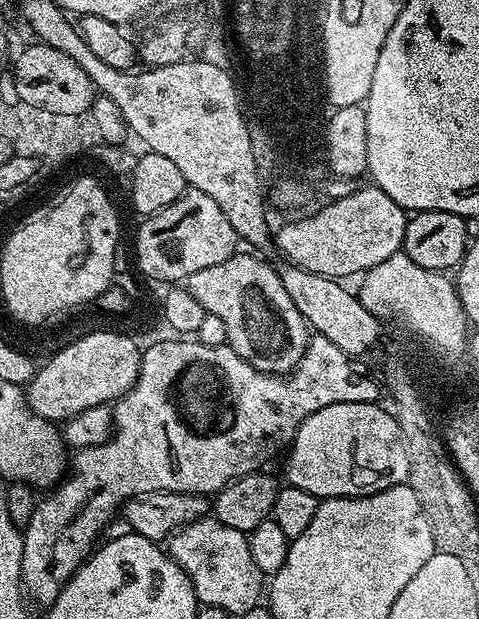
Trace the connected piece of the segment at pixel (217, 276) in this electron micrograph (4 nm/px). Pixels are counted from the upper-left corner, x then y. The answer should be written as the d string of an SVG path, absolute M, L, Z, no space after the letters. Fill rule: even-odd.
M237 254L226 258L226 262L218 262L218 266L206 266L206 270L190 274L186 287L190 294L194 294L194 298L198 298L207 315L219 318L226 325L228 347L233 348L258 371L269 372L272 376L283 376L295 368L308 349L310 325L298 310L298 306L294 306L294 298L286 294L286 286L282 286L279 271L275 267L272 269L266 261L259 260L256 256Z

